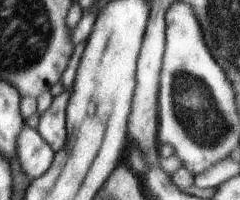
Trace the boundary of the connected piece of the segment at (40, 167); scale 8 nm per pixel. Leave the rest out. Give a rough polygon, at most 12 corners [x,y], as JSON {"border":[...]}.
{"border":[[26,124],[17,142],[29,180],[43,176],[55,160],[45,138]]}

